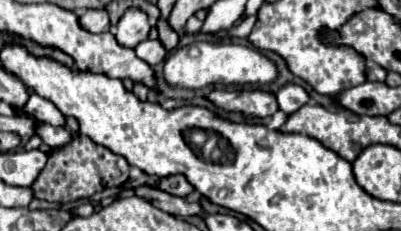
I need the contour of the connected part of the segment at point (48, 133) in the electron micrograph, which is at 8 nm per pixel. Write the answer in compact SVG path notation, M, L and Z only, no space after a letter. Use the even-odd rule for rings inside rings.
M40 122L40 126L36 128L36 134L40 134L42 142L46 142L52 148L62 148L72 140L72 132L68 128L64 128L64 126L56 128L56 126L50 126L44 122Z

